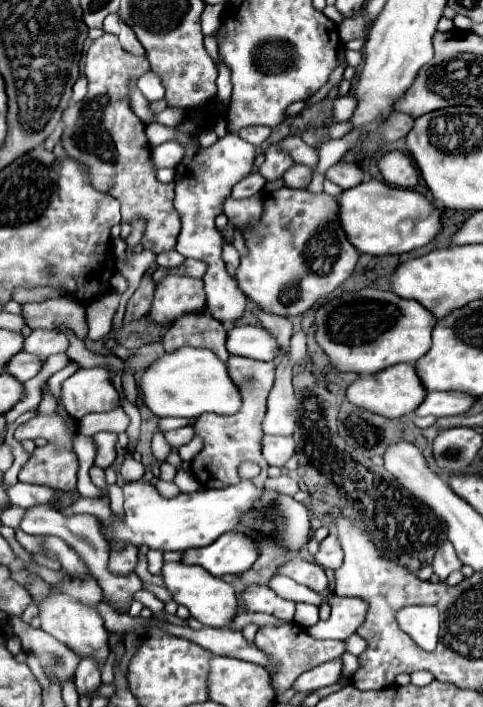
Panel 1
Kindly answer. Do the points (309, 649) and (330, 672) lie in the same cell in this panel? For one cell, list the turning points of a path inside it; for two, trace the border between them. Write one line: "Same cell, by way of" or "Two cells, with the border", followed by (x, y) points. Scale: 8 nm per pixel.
Two cells, with the border (292, 687), (293, 683), (300, 677), (300, 674), (312, 670), (316, 666), (324, 665), (326, 662), (331, 662), (333, 659), (341, 658)

